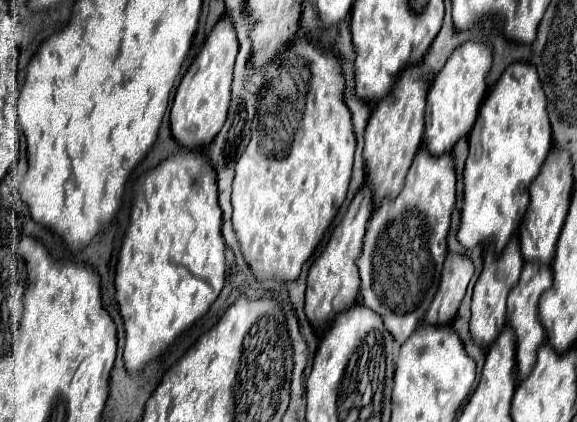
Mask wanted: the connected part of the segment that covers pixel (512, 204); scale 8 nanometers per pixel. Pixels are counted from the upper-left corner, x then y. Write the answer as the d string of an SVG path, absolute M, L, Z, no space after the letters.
M513 62L485 98L479 110L479 118L469 134L469 158L465 162L465 198L461 210L461 228L457 232L457 240L465 248L475 248L479 244L493 244L499 256L511 234L521 224L523 212L527 210L529 204L529 184L539 174L541 164L545 162L551 148L553 142L551 142L551 124L547 116L547 100L537 70L533 64Z

